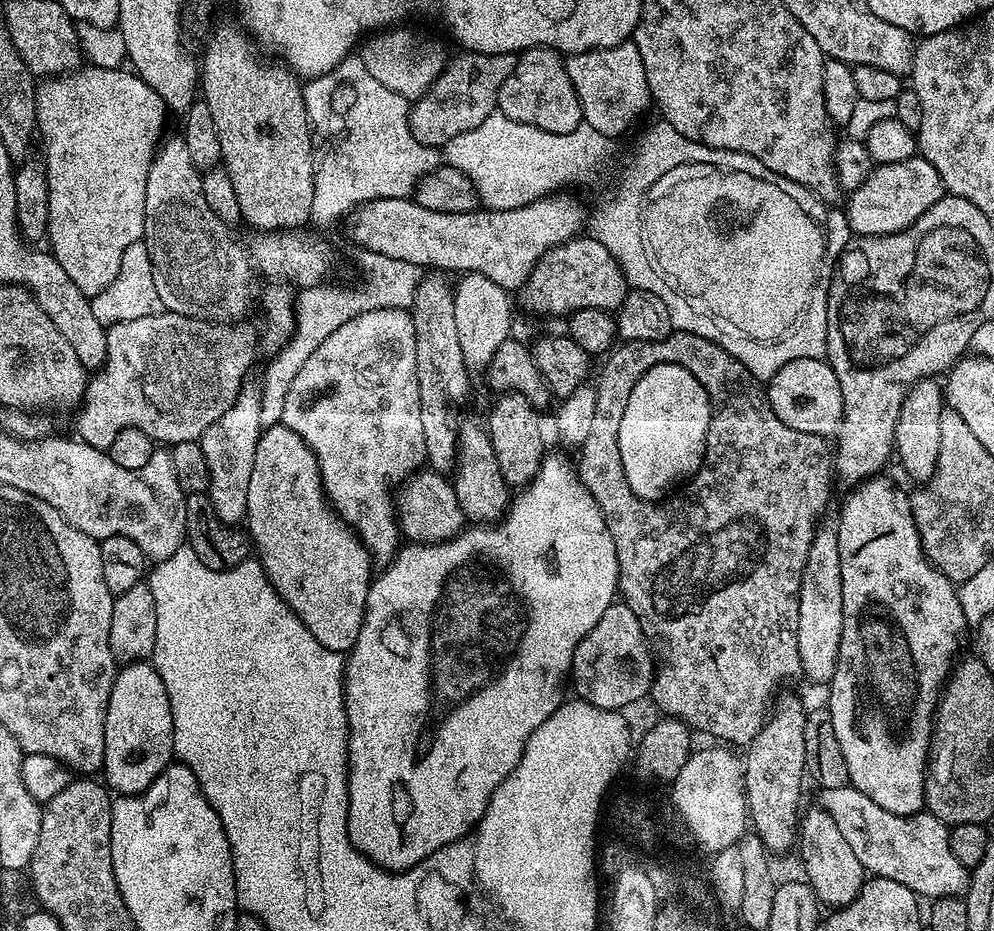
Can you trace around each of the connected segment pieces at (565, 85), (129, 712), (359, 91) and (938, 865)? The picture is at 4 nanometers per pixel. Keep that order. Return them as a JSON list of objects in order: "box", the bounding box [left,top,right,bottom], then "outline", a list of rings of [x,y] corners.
[{"box":[496,48,582,134],"outline":[[[527,48],[515,57],[510,74],[496,94],[496,106],[506,118],[524,124],[527,128],[537,128],[550,134],[566,134],[582,124],[580,105],[576,103],[572,83],[565,74],[564,60],[551,48]]]},{"box":[102,664,158,797],"outline":[[[132,664],[121,670],[112,689],[107,689],[103,708],[102,775],[114,791],[120,792],[121,797],[143,794],[158,776],[156,756],[152,753],[152,728],[148,725],[148,712],[144,709],[144,684],[140,681],[140,676],[150,672],[149,665],[144,664]]]},{"box":[302,54,438,220],"outline":[[[350,54],[328,73],[331,76],[340,76],[340,72],[348,76],[344,84],[332,84],[332,88],[324,88],[323,79],[312,78],[302,88],[307,119],[317,124],[319,135],[326,142],[326,146],[318,148],[328,148],[328,168],[314,166],[314,170],[328,172],[314,172],[312,182],[312,216],[320,220],[334,220],[343,212],[351,213],[361,205],[371,204],[373,201],[407,197],[408,191],[412,187],[415,189],[418,181],[435,169],[432,167],[438,156],[437,149],[419,144],[412,136],[408,125],[409,101],[382,86],[382,82],[378,82],[378,78],[374,78],[374,74],[366,70],[359,55]]]},{"box":[822,786,970,902],"outline":[[[852,786],[829,788],[825,794],[826,798],[822,802],[823,809],[832,816],[838,830],[842,832],[842,838],[850,844],[850,850],[854,850],[858,862],[862,862],[865,873],[890,878],[894,882],[902,882],[902,886],[906,886],[915,892],[917,897],[928,902],[960,898],[967,893],[970,887],[970,881],[968,881],[970,872],[962,866],[962,862],[958,862],[958,858],[954,858],[954,850],[950,850],[949,825],[934,818],[927,810],[921,810],[914,816],[890,814],[882,810],[882,806],[875,804],[868,796],[857,792]]]}]

